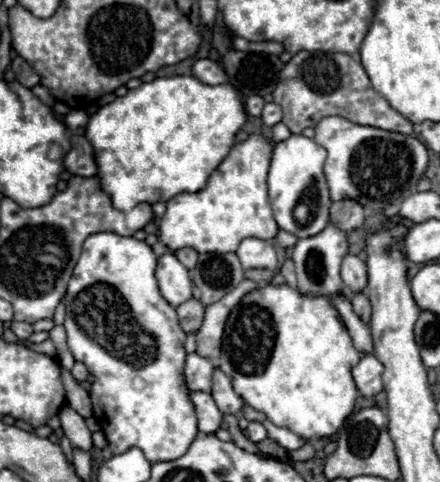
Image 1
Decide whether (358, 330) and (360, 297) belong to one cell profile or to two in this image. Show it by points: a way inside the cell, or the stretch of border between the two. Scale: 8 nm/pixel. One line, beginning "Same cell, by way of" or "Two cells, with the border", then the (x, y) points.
Two cells, with the border (348, 296), (349, 301), (352, 303), (354, 312), (360, 317), (360, 320), (362, 320), (364, 324), (369, 325)

